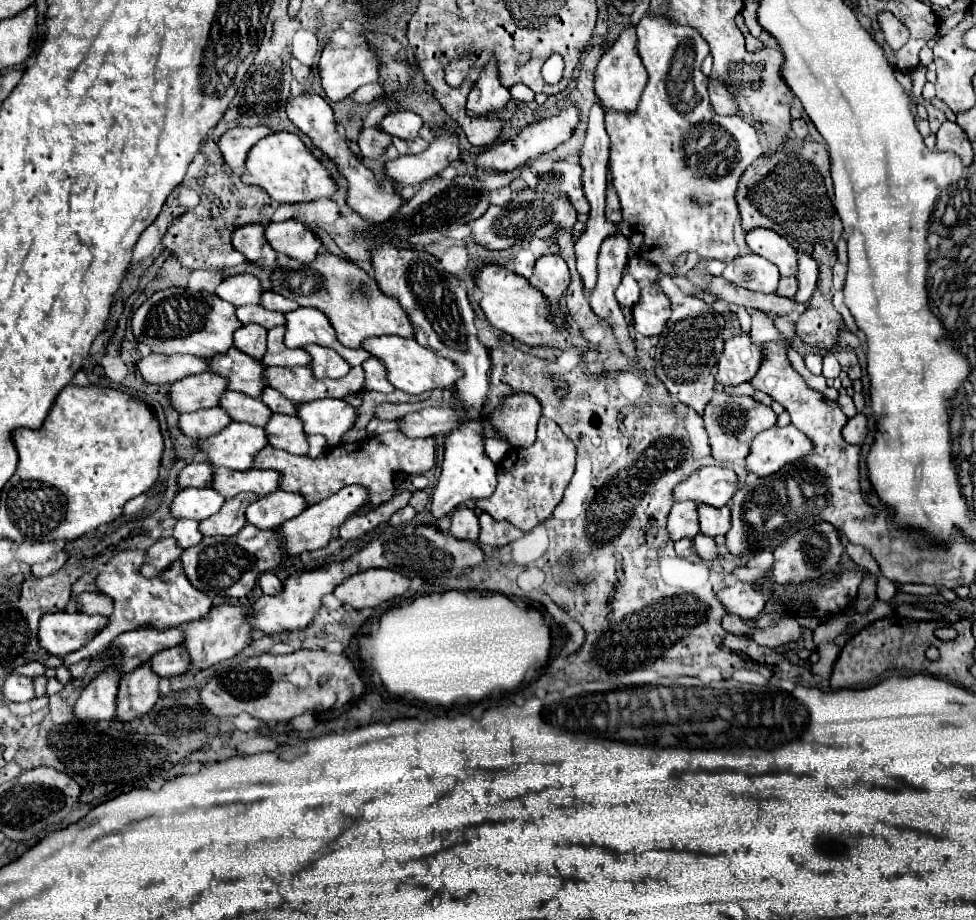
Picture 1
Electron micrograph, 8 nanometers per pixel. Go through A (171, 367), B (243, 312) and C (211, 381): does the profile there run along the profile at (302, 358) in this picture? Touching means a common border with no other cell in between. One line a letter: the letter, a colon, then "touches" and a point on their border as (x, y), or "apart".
A: apart
B: touches (275, 326)
C: apart

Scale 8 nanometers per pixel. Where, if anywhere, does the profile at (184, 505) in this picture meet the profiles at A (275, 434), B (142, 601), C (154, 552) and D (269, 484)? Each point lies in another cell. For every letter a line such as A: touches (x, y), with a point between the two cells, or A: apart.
A: apart
B: apart
C: apart
D: touches (219, 491)

